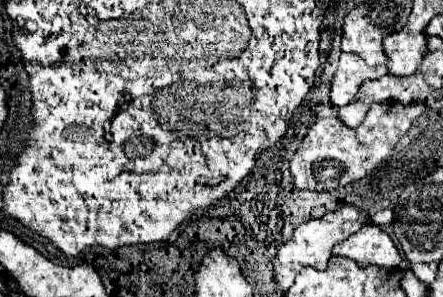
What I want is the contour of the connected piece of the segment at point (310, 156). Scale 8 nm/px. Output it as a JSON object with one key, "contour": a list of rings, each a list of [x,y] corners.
{"contour":[[[386,102],[372,106],[358,128],[348,128],[338,118],[318,120],[308,130],[306,138],[300,142],[296,154],[290,160],[294,188],[324,192],[364,178],[370,170],[384,162],[398,138],[406,134],[413,121],[424,112],[425,106],[420,102],[412,102],[412,106],[400,106],[400,102]]]}

